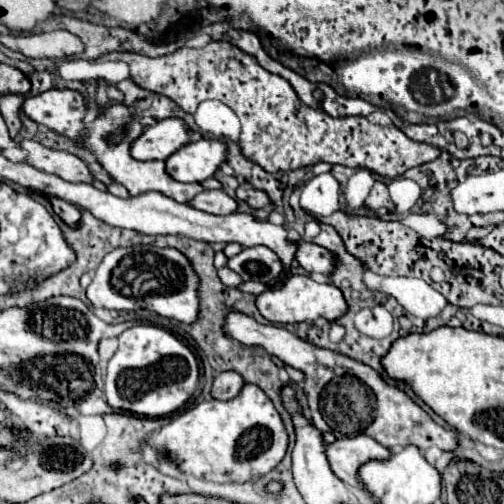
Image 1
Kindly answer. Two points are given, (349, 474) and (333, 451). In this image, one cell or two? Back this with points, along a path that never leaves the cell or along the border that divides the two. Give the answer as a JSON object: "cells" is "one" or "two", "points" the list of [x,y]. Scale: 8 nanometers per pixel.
{"cells":"one","points":[[345,461]]}

